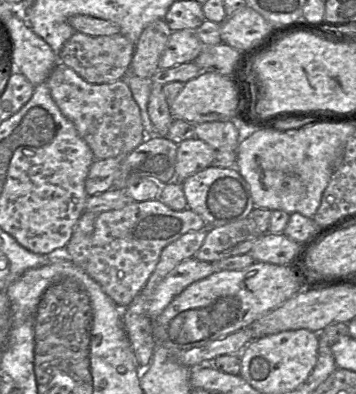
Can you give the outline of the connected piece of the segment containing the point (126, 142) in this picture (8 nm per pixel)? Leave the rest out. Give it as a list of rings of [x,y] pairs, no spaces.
[[[58,62],[46,83],[54,102],[62,114],[73,123],[78,134],[91,148],[96,160],[128,155],[145,140],[140,109],[126,79],[93,84]]]

